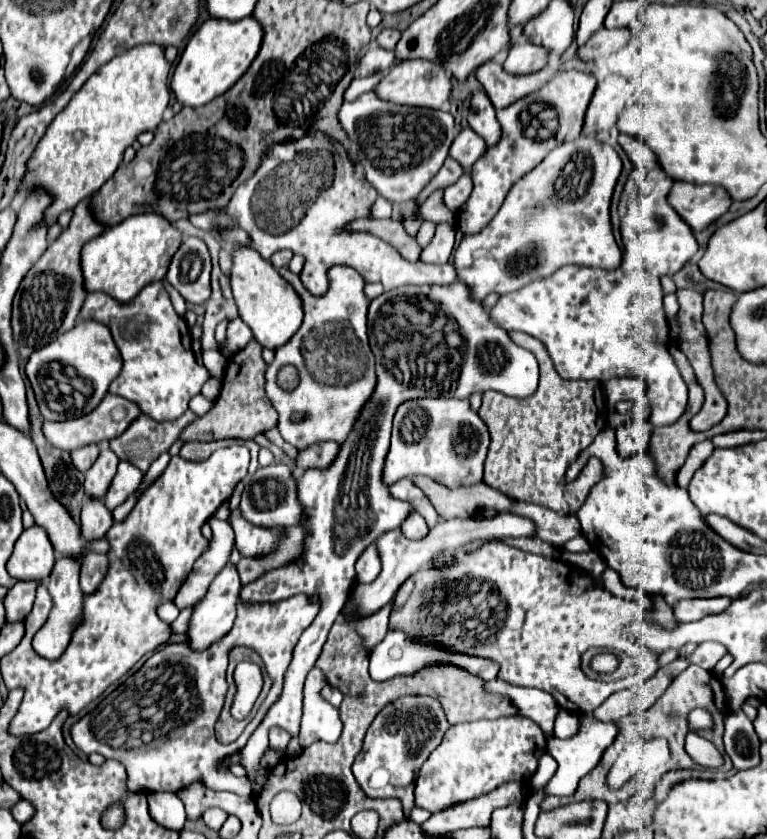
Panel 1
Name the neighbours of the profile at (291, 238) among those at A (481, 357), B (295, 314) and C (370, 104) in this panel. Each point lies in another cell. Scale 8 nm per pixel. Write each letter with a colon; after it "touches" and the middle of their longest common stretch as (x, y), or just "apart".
A: touches (417, 285)
B: touches (257, 252)
C: touches (365, 178)

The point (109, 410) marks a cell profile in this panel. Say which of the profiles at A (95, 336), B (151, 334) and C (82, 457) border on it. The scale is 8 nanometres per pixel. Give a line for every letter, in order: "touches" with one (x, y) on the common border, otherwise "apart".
A: touches (79, 416)
B: touches (128, 400)
C: touches (84, 445)

